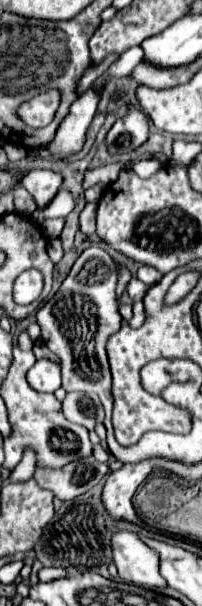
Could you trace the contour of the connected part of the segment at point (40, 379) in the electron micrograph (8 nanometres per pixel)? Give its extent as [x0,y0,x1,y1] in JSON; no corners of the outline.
[28,360,60,392]

